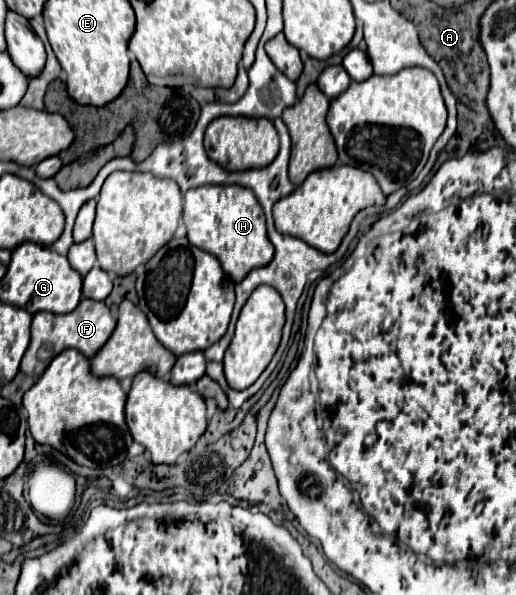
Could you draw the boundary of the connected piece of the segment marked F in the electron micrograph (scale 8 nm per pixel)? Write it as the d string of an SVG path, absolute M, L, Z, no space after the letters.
M83 298L79 306L65 316L57 316L51 312L37 312L31 324L31 344L21 360L21 372L39 378L45 372L45 368L51 364L51 360L67 348L75 348L87 358L91 358L107 342L113 330L115 330L115 318L111 316L105 302L99 300Z

